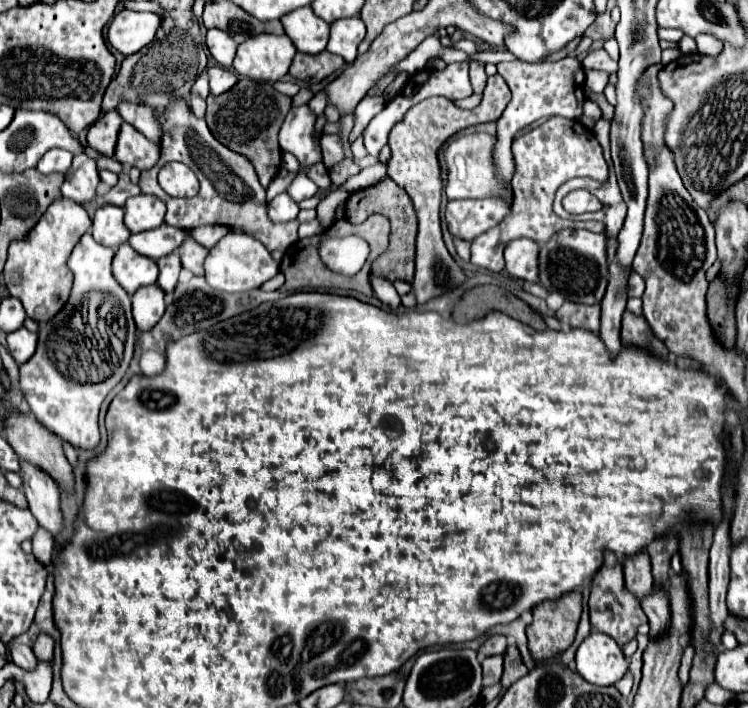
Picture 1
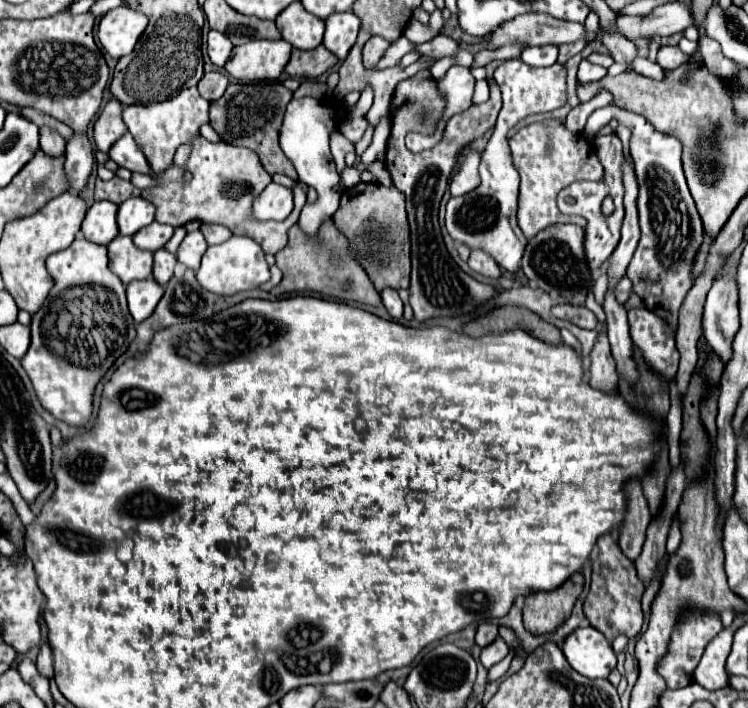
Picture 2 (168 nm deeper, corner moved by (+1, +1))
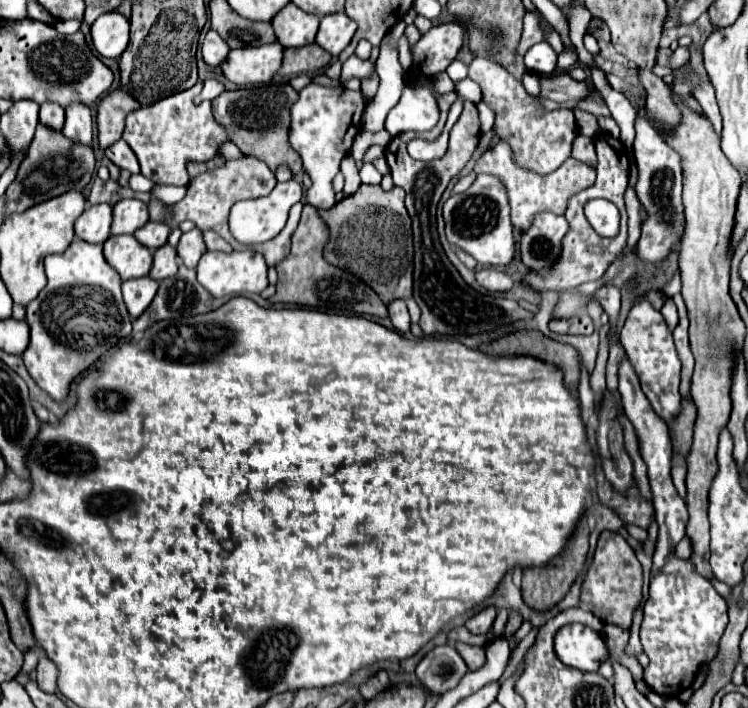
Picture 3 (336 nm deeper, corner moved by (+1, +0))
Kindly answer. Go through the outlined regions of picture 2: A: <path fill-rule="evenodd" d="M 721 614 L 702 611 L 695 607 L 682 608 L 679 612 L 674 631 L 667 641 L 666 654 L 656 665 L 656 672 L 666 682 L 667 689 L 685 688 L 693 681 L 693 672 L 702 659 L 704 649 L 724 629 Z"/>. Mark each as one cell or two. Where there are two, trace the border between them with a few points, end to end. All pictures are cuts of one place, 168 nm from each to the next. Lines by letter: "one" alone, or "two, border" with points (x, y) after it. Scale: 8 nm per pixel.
A: one

